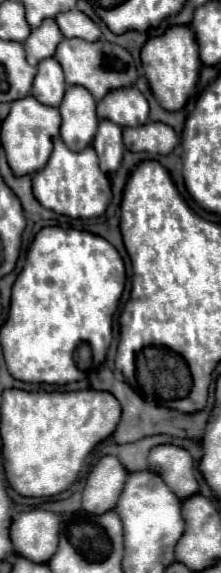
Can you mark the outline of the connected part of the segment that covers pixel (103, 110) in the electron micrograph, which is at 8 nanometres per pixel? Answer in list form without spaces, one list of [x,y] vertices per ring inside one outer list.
[[[130,86],[130,90],[112,90],[98,102],[98,118],[118,126],[142,126],[148,122],[148,102],[136,86]]]

